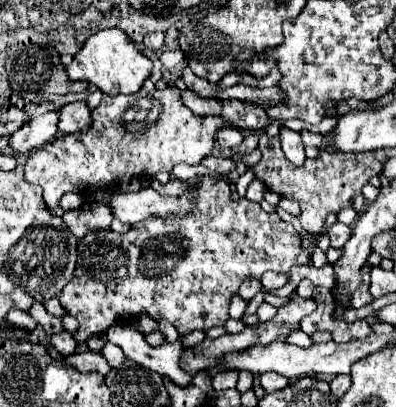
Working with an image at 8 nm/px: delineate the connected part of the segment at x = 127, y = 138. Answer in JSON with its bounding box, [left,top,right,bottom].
[25,88,223,208]

